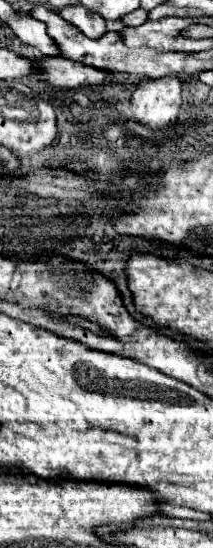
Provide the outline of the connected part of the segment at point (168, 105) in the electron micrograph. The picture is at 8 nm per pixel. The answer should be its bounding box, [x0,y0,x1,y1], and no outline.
[132,76,182,130]

